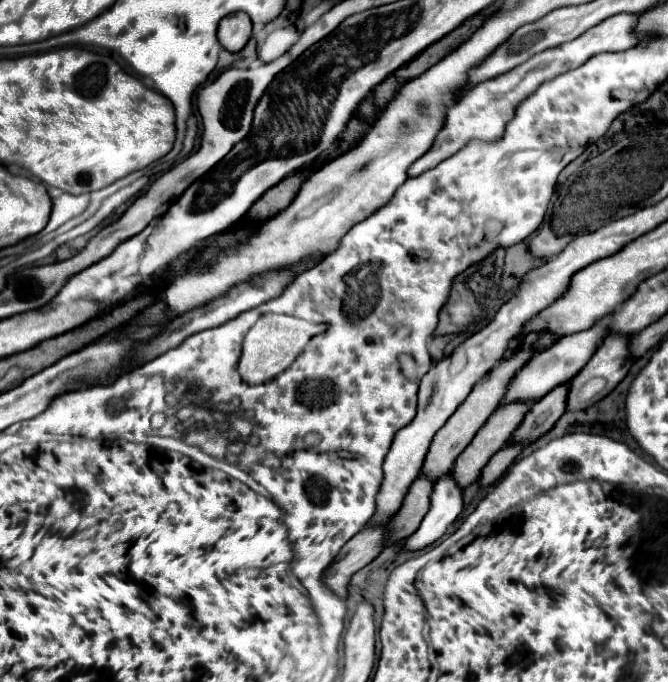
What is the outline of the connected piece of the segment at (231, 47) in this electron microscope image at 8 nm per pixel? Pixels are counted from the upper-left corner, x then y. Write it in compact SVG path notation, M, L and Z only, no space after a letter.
M234 13L220 21L218 25L218 41L224 49L236 53L240 51L248 39L252 37L252 21L246 13Z

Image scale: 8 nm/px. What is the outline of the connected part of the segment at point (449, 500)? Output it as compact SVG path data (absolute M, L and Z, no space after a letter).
M452 473L438 479L438 483L434 485L432 503L430 503L426 517L422 519L418 531L412 537L408 537L408 541L406 541L408 551L424 549L446 533L448 525L452 525L454 519L462 511L462 505L464 505L462 493L464 491L458 487Z

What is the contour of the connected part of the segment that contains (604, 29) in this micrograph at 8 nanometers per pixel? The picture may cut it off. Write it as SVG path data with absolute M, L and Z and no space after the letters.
M630 13L614 15L606 21L602 21L600 25L588 29L578 39L534 55L532 59L528 59L526 63L516 67L516 71L508 71L508 75L500 75L498 79L490 79L490 81L484 81L478 87L474 87L466 97L460 99L460 103L456 103L448 109L442 131L436 135L432 147L420 159L416 159L414 165L408 167L408 177L418 177L420 173L436 167L440 161L458 153L470 139L480 139L480 141L500 139L500 135L504 135L504 129L506 129L508 121L512 119L520 101L524 101L528 95L532 95L532 91L536 91L536 87L540 87L540 83L550 81L566 71L580 67L592 55L598 55L604 51L626 51L630 47L636 47L640 43L638 35L634 33L636 19L638 19L638 13L636 15L630 15Z

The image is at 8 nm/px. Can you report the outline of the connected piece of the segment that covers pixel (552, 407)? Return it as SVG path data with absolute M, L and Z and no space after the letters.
M570 381L560 387L554 387L548 395L544 395L530 407L528 415L524 417L524 423L518 427L516 435L512 435L510 443L534 443L538 437L542 437L556 425L556 421L566 411L568 383Z

